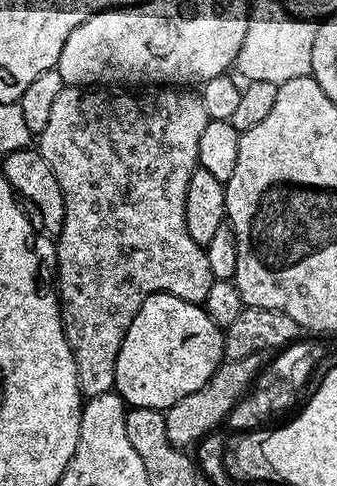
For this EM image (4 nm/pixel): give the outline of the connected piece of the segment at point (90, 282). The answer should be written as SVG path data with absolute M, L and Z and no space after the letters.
M63 85L60 96L56 96L52 104L52 112L48 116L48 124L36 138L38 153L48 160L52 172L62 189L66 204L66 216L62 225L62 233L57 235L56 249L58 251L58 266L60 273L60 300L64 305L64 314L68 319L68 330L72 335L72 345L79 367L90 379L85 379L84 390L87 395L108 394L114 390L116 376L116 360L120 348L124 344L124 336L132 324L134 317L153 294L175 294L189 302L205 303L211 286L216 281L216 275L210 271L210 258L207 251L188 236L186 223L186 197L188 184L192 180L198 166L198 145L200 132L208 128L212 121L208 109L204 106L201 93L190 88L158 88L153 92L115 92L110 88L91 88L88 86Z

